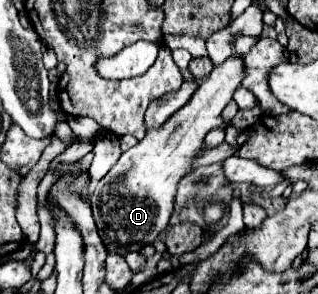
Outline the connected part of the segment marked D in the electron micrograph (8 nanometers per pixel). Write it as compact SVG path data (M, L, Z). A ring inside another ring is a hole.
M233 53L225 63L213 67L211 75L201 81L185 107L181 107L163 127L147 131L147 135L135 147L125 151L115 167L95 185L91 193L91 211L99 237L109 253L127 255L129 251L139 251L141 247L151 245L169 225L173 197L181 177L199 165L213 165L233 155L233 147L221 145L195 159L203 149L205 135L215 127L227 125L221 111L231 101L243 79L245 61L241 55Z

